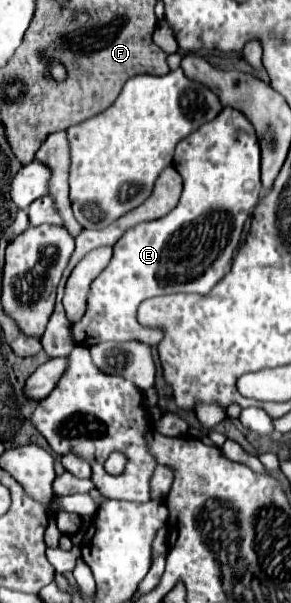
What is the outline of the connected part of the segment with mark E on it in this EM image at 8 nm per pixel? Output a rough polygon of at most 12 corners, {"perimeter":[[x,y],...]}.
{"perimeter":[[225,106],[183,138],[183,194],[91,282],[79,346],[161,332],[143,300],[207,294],[261,196],[253,124]]}

